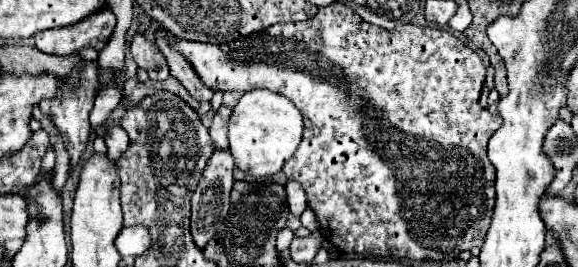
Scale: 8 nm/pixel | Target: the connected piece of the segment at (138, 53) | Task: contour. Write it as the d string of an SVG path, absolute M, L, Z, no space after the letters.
M137 34L135 40L131 42L131 54L133 54L137 66L145 68L149 72L151 80L167 80L171 74L169 74L169 66L165 62L161 50L147 36L145 36L145 42L143 42L141 36L143 34Z

